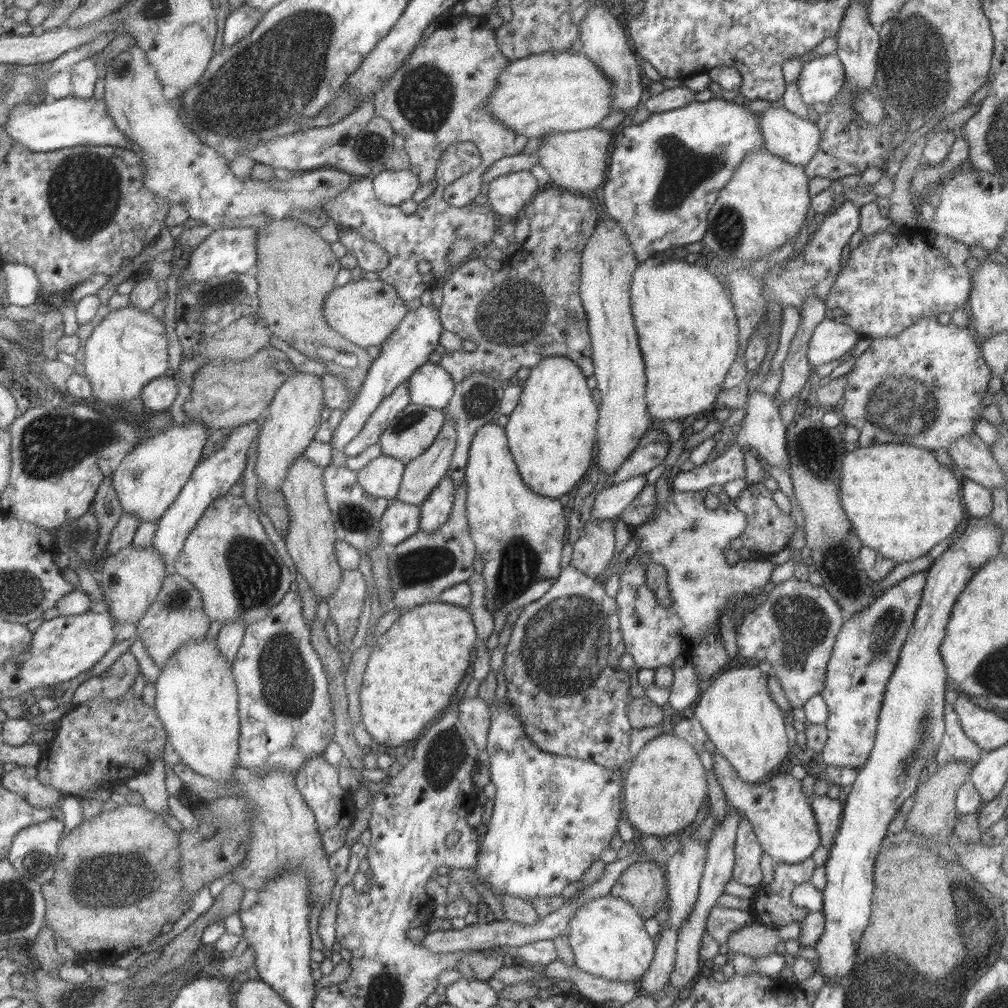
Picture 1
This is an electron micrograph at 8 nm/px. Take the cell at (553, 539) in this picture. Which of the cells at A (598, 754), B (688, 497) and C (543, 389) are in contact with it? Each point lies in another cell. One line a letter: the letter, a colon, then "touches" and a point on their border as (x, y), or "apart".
A: touches (544, 591)
B: apart
C: touches (518, 471)

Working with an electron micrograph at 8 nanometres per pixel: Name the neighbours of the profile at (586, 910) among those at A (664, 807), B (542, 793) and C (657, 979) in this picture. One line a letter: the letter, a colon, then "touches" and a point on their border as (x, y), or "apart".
A: apart
B: apart
C: touches (650, 961)

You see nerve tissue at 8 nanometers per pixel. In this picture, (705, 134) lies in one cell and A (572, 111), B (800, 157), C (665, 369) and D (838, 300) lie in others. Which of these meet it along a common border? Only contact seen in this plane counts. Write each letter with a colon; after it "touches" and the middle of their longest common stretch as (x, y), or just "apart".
A: apart
B: touches (759, 131)
C: touches (649, 255)
D: apart

